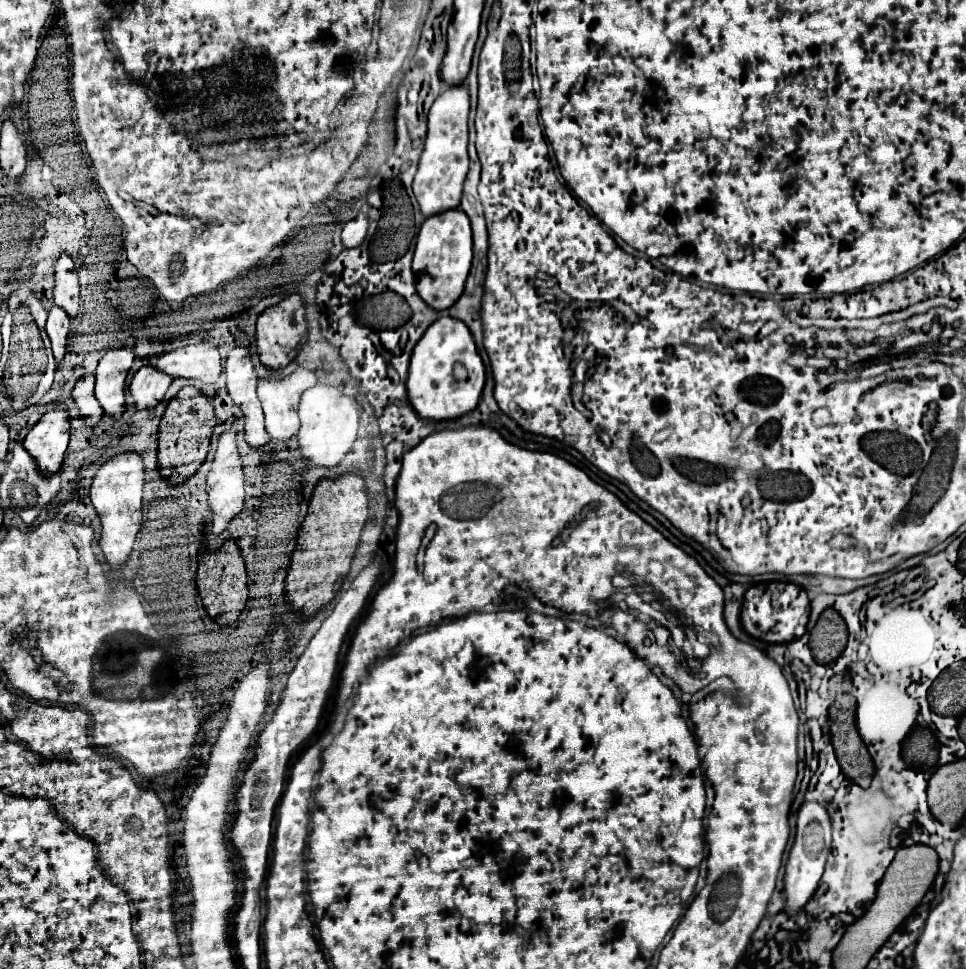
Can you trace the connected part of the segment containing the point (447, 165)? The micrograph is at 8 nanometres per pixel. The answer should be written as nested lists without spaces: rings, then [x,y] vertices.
[[[450,86],[436,98],[428,112],[428,136],[412,184],[424,218],[460,206],[462,184],[468,172],[468,100],[468,90],[464,86]]]

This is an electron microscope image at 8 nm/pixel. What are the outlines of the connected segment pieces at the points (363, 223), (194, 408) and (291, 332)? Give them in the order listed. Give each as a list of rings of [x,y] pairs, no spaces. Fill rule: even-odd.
[[[360,212],[354,220],[346,222],[342,228],[342,244],[344,248],[356,248],[362,244],[364,236],[368,230],[368,216],[364,212]]]
[[[186,386],[178,392],[178,396],[174,400],[168,402],[168,408],[166,408],[166,412],[160,420],[160,428],[158,428],[158,470],[168,480],[170,486],[184,484],[196,470],[190,470],[190,472],[178,470],[176,472],[176,470],[166,470],[166,468],[176,468],[176,466],[184,466],[184,464],[198,468],[206,460],[214,426],[216,426],[214,408],[200,390]]]
[[[290,294],[280,304],[264,310],[256,322],[256,346],[258,346],[260,362],[268,370],[280,370],[288,366],[296,358],[302,344],[306,342],[308,338],[306,332],[308,330],[306,330],[306,320],[304,320],[304,304],[300,302],[298,294]]]

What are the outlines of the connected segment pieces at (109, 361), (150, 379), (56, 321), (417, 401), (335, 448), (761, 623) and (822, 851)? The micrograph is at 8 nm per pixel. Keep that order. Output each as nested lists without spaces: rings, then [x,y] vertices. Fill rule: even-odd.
[[[130,348],[106,350],[98,368],[96,368],[96,398],[104,408],[106,416],[118,420],[126,412],[124,382],[126,374],[134,362]]]
[[[144,366],[140,368],[130,384],[130,394],[136,400],[136,408],[138,410],[146,410],[146,408],[154,408],[156,404],[160,404],[164,400],[164,394],[170,386],[172,378],[160,370],[156,370],[154,366]]]
[[[52,306],[46,322],[46,332],[52,342],[52,354],[56,362],[62,362],[66,354],[66,338],[68,338],[68,328],[70,328],[70,318],[60,310],[58,306]]]
[[[450,316],[438,318],[426,330],[422,340],[416,344],[410,358],[406,392],[412,410],[424,420],[434,420],[434,422],[456,420],[478,406],[482,388],[484,388],[484,364],[482,358],[478,356],[470,330],[466,328],[466,324]],[[458,362],[466,366],[466,380],[454,378],[454,366]]]
[[[316,384],[314,388],[306,390],[300,400],[298,408],[300,416],[300,430],[298,430],[298,450],[310,466],[316,468],[336,468],[342,458],[352,450],[358,432],[358,408],[356,400],[344,396],[340,388]]]
[[[792,582],[756,584],[744,594],[742,626],[752,638],[758,638],[762,642],[788,644],[800,638],[806,632],[808,618],[810,618],[810,600],[806,596],[806,590]]]
[[[804,802],[798,812],[796,840],[790,850],[784,872],[784,900],[786,900],[784,910],[788,916],[796,916],[800,910],[804,910],[808,900],[814,896],[824,872],[826,858],[830,854],[830,842],[832,842],[832,824],[826,808],[818,802]]]

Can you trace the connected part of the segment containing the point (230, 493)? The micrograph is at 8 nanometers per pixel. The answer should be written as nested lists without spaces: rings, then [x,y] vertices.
[[[234,428],[224,432],[218,440],[216,456],[210,466],[210,472],[206,476],[206,494],[208,494],[208,506],[212,510],[212,534],[224,532],[228,522],[244,508],[244,472],[242,472],[242,458],[236,448],[236,432]]]

